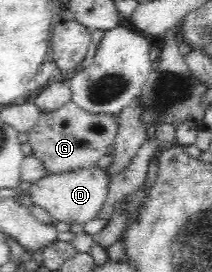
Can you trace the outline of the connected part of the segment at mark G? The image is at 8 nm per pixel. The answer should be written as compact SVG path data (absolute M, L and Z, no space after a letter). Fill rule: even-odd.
M70 100L55 111L41 113L27 134L27 142L33 157L43 163L47 175L61 174L97 165L107 146L114 142L117 131L115 115L86 113Z

